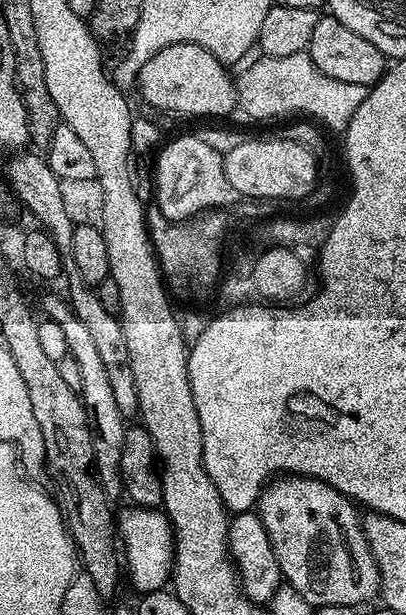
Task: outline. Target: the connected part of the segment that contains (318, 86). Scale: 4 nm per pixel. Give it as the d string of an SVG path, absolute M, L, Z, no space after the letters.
M301 51L288 57L263 55L260 61L256 61L256 65L252 65L252 69L248 69L248 73L237 76L236 90L237 106L240 111L242 107L243 113L250 119L274 119L277 115L309 117L323 128L331 127L342 133L352 119L352 113L360 109L368 88L352 85L349 81L336 81L336 77L320 73L320 69L316 69L316 61L312 61L306 51Z

